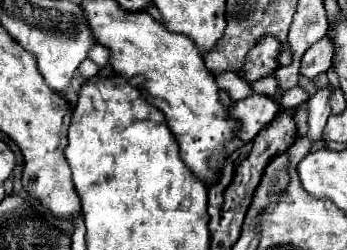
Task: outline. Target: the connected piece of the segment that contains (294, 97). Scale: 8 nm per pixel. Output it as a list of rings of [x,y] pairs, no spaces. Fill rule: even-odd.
[[[295,88],[295,90],[289,90],[289,92],[283,94],[281,106],[283,108],[293,108],[293,106],[299,106],[299,104],[303,104],[307,100],[309,100],[309,92],[303,90],[303,88]]]

